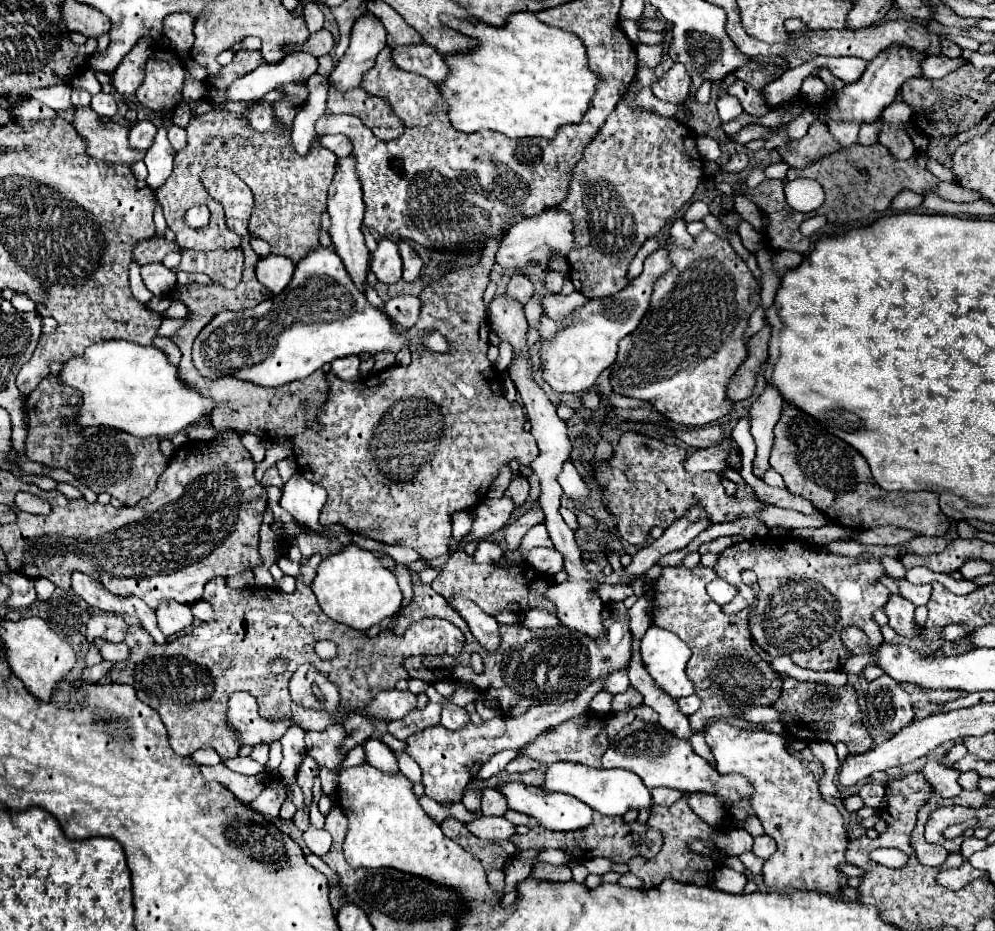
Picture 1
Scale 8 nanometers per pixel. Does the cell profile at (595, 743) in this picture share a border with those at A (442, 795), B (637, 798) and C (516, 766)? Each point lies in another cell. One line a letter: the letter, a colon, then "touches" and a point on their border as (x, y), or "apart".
A: touches (555, 725)
B: touches (575, 761)
C: touches (527, 757)

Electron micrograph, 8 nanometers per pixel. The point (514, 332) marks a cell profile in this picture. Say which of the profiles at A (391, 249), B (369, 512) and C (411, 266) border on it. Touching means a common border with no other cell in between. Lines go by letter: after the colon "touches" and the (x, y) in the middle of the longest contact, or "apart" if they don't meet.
A: apart
B: touches (490, 320)
C: apart

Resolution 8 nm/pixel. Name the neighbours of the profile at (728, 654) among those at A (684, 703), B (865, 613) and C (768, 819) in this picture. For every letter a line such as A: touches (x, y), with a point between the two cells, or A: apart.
A: touches (700, 704)
B: touches (747, 618)
C: touches (712, 720)

